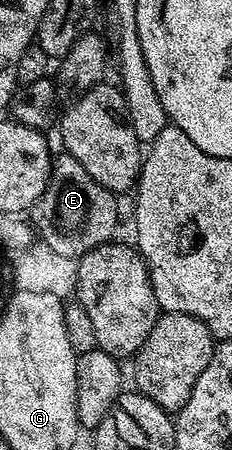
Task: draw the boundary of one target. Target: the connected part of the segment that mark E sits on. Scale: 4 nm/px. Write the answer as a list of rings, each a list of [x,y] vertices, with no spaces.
[[[61,153],[52,160],[46,188],[29,208],[27,219],[44,246],[62,257],[78,260],[116,236],[113,234],[117,231],[117,203],[113,199],[116,199],[114,192],[99,185],[99,181],[75,161],[75,157]]]

